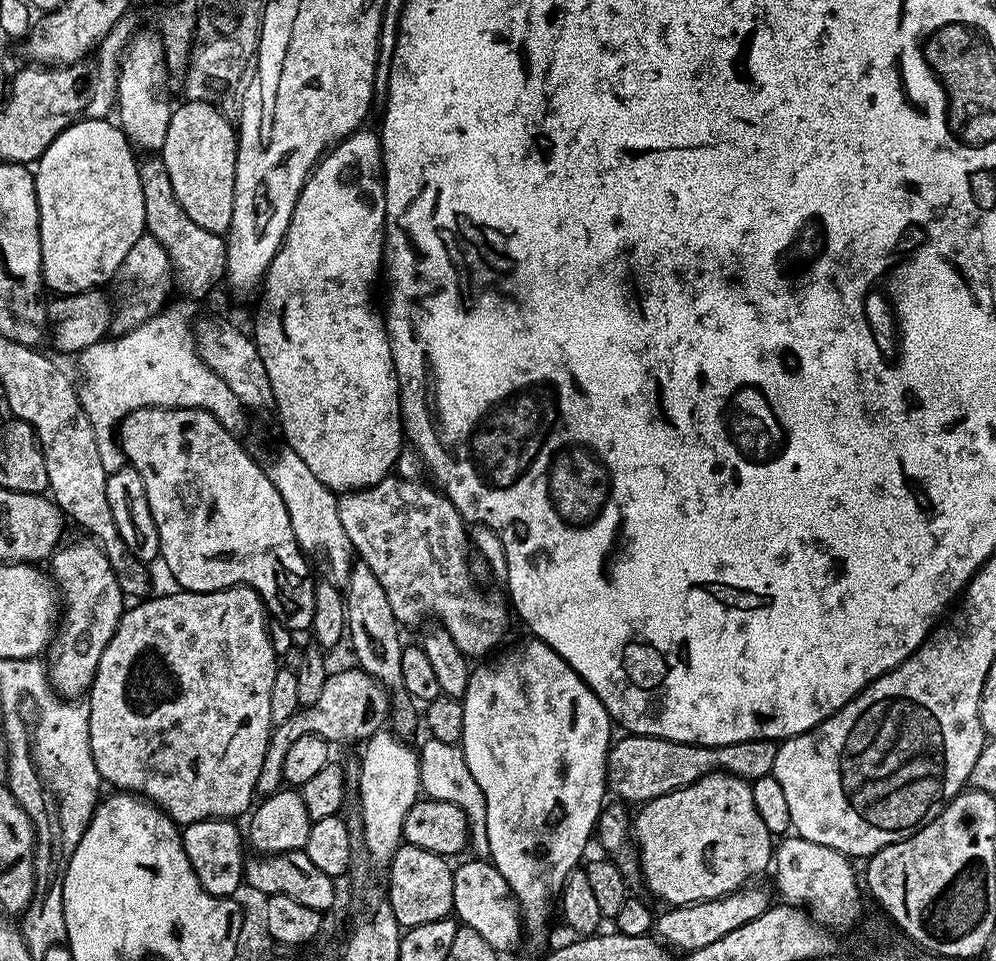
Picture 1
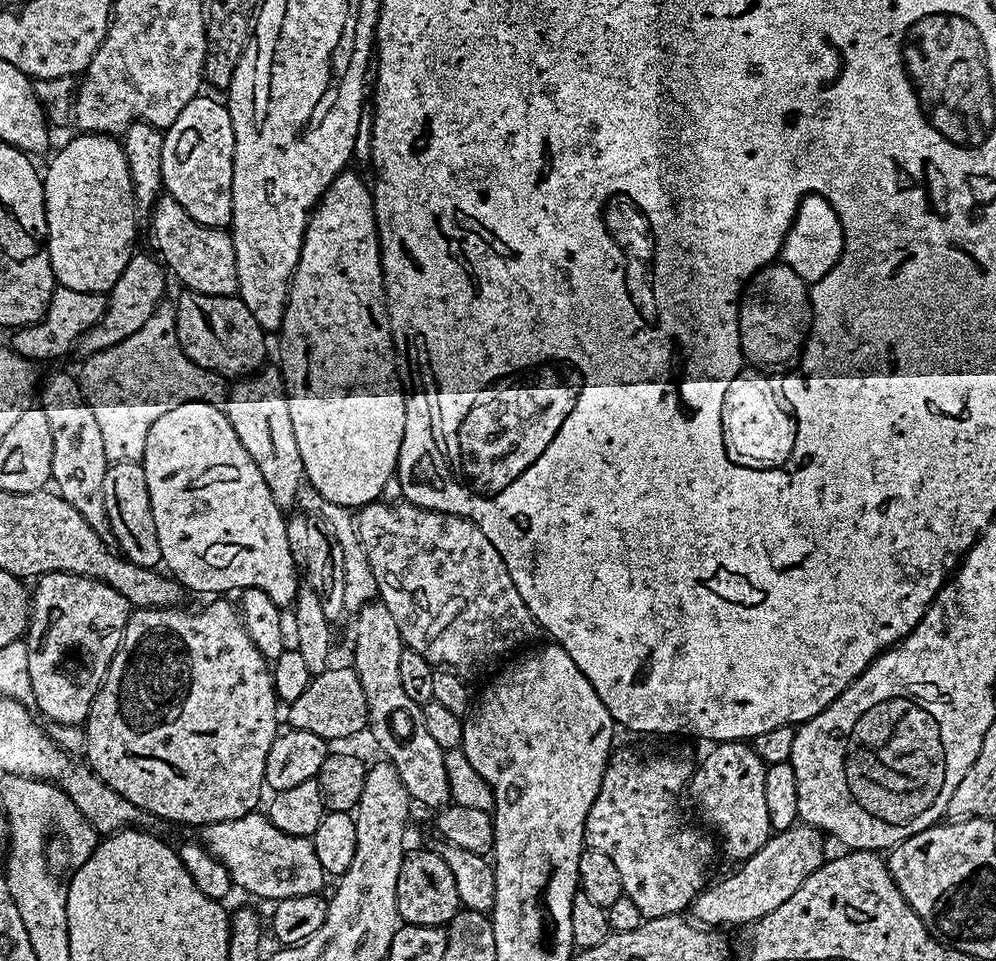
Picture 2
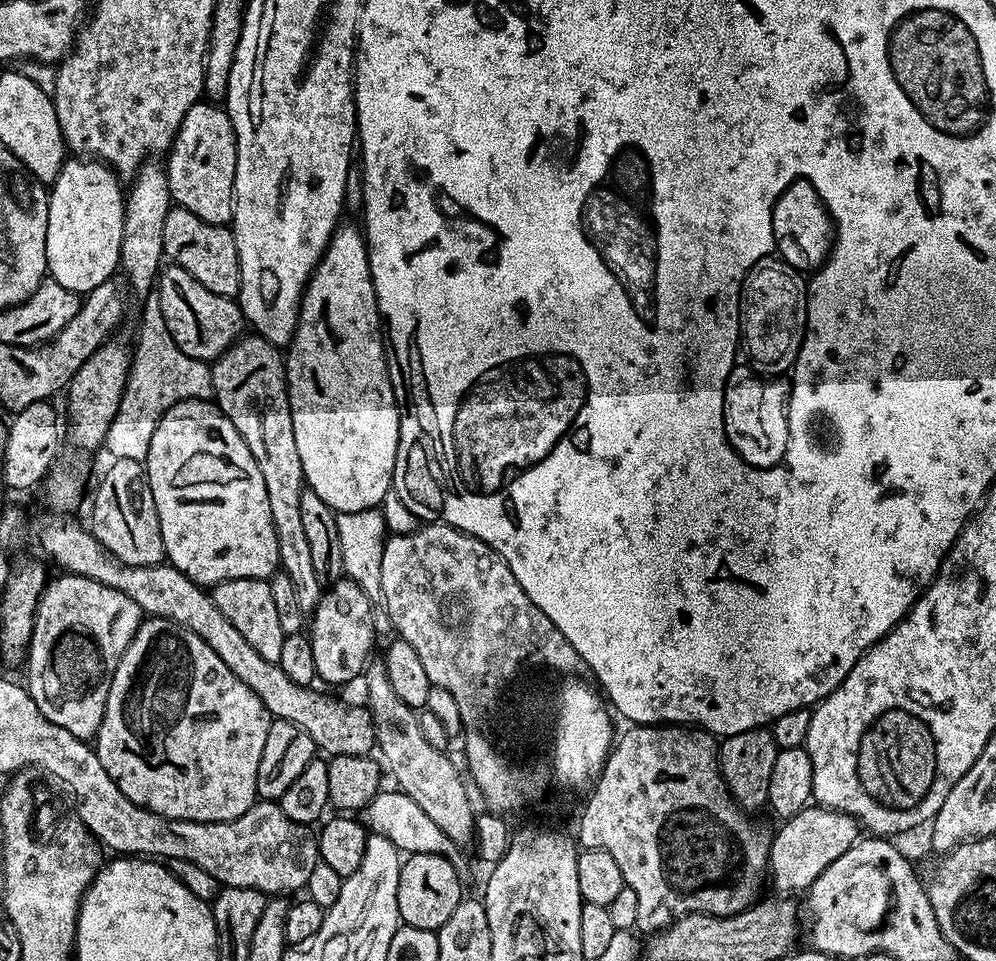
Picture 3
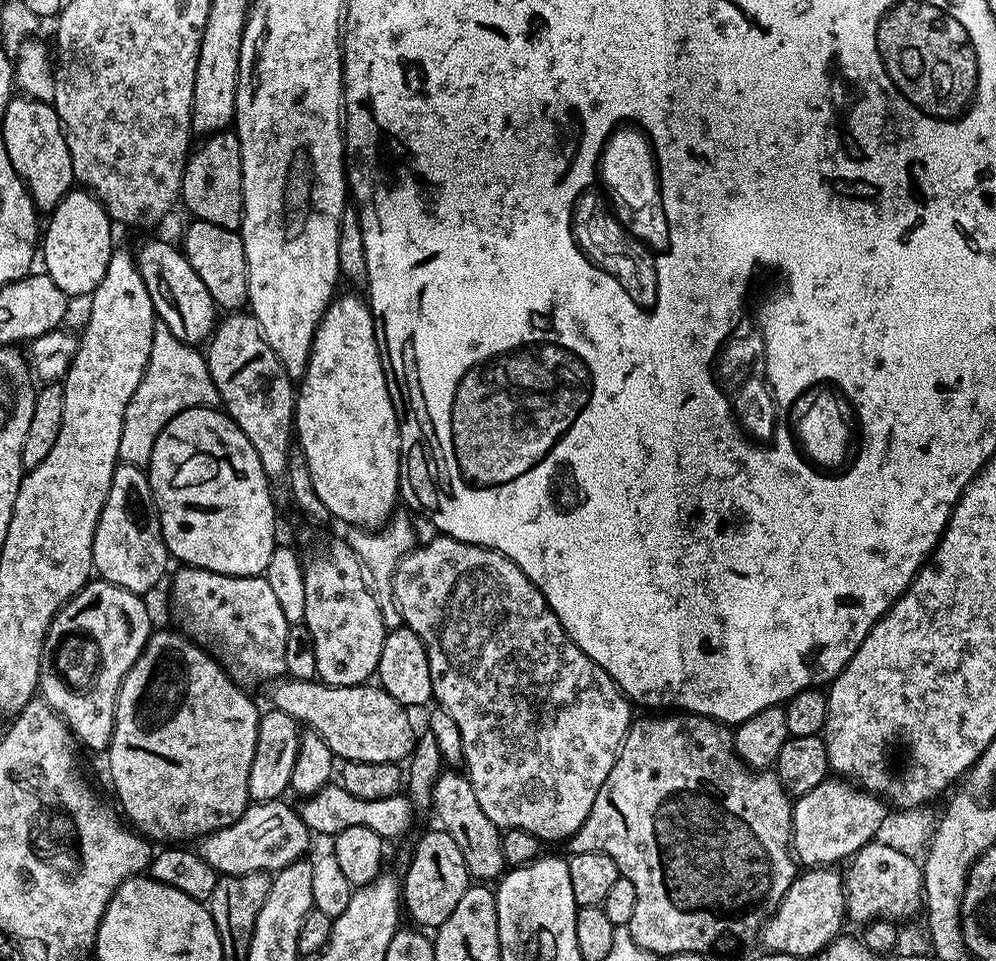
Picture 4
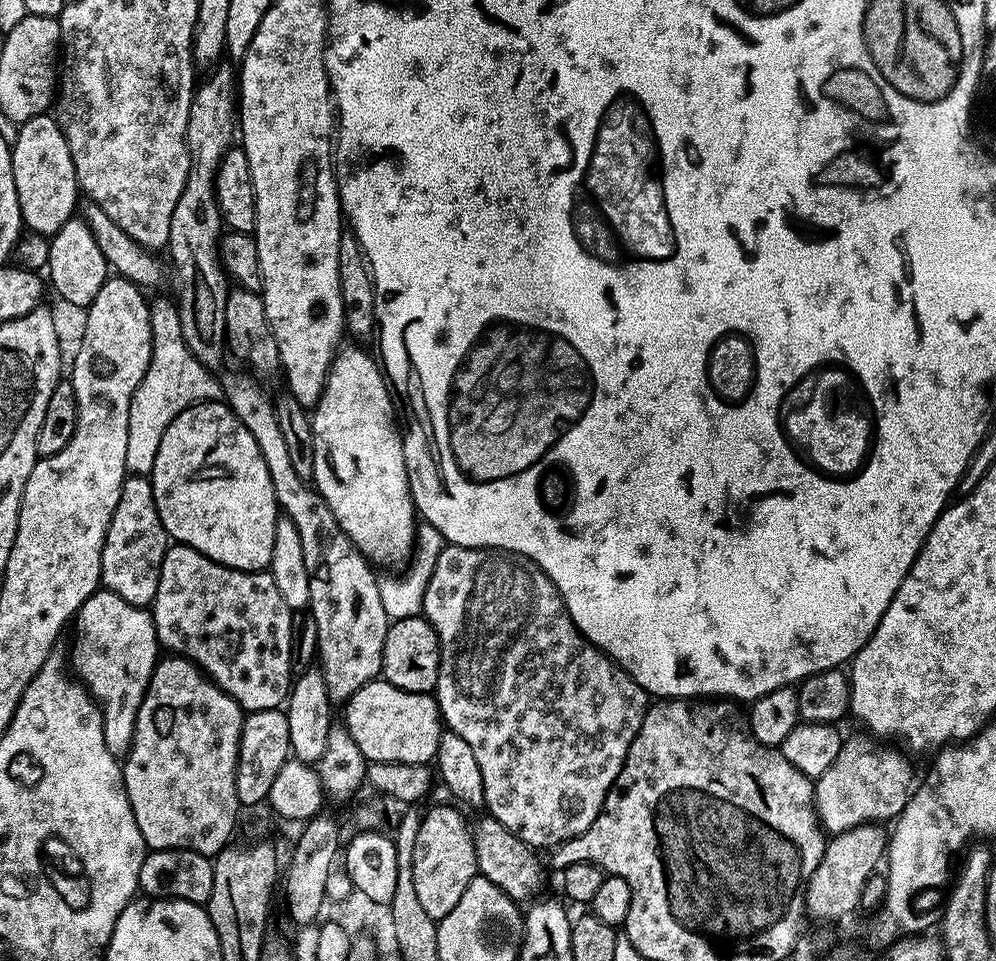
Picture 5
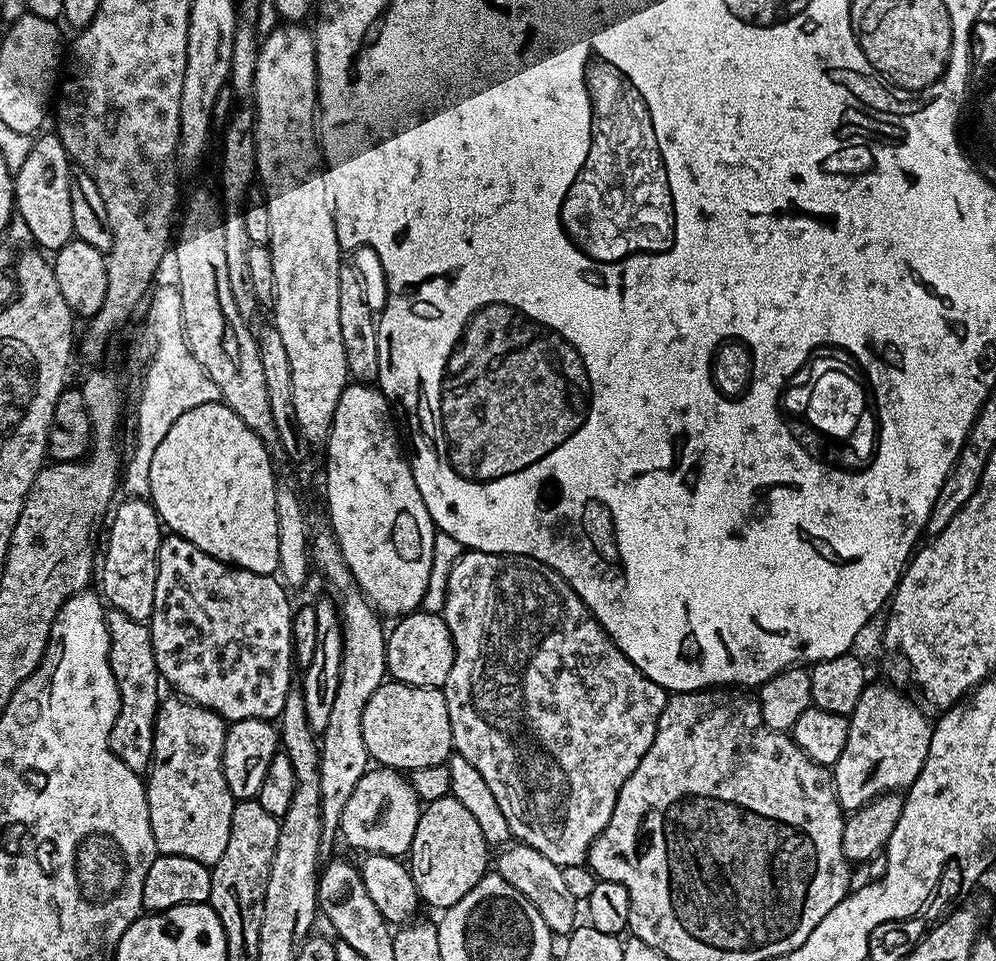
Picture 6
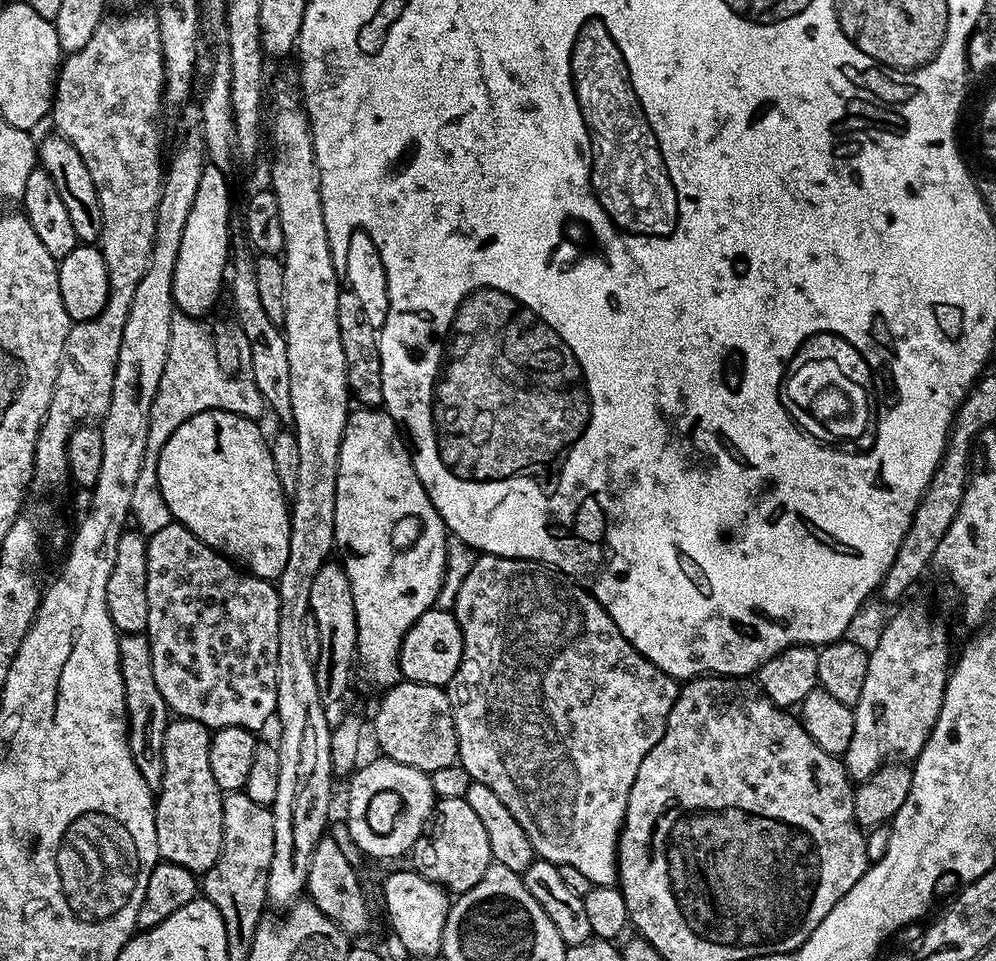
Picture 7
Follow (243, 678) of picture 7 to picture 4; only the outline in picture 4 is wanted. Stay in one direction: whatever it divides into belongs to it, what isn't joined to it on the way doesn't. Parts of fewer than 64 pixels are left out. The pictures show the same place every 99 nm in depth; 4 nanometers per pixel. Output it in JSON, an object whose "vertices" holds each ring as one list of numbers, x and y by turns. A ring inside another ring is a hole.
{"vertices":[[187,566,177,569,172,580,172,604,188,616,187,631,201,641,216,639,250,675,260,680,272,682,283,677,289,625,267,578,262,574,231,576]]}

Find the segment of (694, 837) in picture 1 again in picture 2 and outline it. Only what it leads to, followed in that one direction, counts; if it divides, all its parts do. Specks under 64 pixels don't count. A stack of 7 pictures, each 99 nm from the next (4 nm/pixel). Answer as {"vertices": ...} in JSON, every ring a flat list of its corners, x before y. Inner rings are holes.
{"vertices":[[726,740,717,743,704,756,704,761,695,765,690,781,690,796,700,807,700,812,720,831,720,840,724,843,724,852,735,862,743,862,753,856,773,835,770,814,766,810,766,774,768,765,758,758,758,754,752,749,751,743,739,740]]}

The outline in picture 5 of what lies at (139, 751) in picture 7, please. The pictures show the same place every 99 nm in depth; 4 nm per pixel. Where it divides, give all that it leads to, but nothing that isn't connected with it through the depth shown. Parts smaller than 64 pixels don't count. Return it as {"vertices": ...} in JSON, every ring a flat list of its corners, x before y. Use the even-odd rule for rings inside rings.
{"vertices":[[97,590,93,596,86,598,86,602,77,610,71,632,71,671,72,668,76,671,75,679,87,687,88,695,104,713,104,737,110,754,123,758,128,755,132,745,138,710,142,706,142,698,146,694,148,683,156,669,156,661,162,652,160,641,156,639,156,627,152,621,151,611,148,608,134,606,126,602,126,598,118,598,118,594,113,592]]}

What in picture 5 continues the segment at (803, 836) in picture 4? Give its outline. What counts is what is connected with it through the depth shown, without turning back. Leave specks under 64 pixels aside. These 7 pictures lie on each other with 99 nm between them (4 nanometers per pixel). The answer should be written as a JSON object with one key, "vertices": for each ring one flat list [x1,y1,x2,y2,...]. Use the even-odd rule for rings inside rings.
{"vertices":[[863,735,849,740,847,737,838,750,838,758,830,762,823,774,815,777,816,814,825,833,845,832,859,824,895,821,908,804,914,788,909,757,896,746,879,748,871,735]]}

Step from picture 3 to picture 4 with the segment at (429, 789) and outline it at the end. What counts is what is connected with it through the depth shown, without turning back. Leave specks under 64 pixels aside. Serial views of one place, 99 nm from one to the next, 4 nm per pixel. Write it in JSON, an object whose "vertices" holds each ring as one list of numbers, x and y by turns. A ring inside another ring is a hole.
{"vertices":[[444,770,434,786,432,808,440,819,439,827,458,842,458,850,462,850,462,858,466,858,469,877,480,882,492,882,505,871,504,847,500,845,501,829,497,828,486,814,482,814,482,806,478,806,478,798,474,798,472,784,467,775,460,776,456,770]]}

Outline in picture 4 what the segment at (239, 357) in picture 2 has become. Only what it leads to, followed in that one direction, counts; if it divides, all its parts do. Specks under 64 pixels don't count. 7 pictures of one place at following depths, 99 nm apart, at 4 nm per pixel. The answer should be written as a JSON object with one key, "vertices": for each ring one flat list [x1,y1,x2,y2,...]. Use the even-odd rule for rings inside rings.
{"vertices":[[148,240,140,249,135,249,138,274,142,274,142,280,146,282,146,290,150,290,150,302,154,302,156,319,164,324,172,334,184,344,200,346,211,337,218,325,218,309,214,298,210,298,210,290,202,286,202,278,194,274,194,266,184,257,183,251,164,240]]}

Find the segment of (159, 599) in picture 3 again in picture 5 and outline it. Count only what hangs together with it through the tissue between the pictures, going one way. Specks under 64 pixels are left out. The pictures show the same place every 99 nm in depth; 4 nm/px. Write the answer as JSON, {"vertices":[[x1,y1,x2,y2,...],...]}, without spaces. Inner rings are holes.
{"vertices":[[377,678,366,682,343,705,343,727,358,744,369,762,402,762,428,764,435,761,442,717,435,695,426,692,407,692,396,688,389,680]]}

